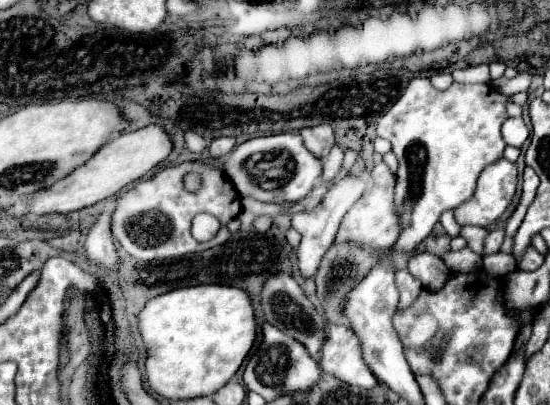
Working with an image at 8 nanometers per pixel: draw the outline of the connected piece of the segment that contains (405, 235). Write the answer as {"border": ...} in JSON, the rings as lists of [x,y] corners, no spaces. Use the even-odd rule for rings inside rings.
{"border":[[[415,77],[409,81],[401,99],[379,119],[377,125],[377,135],[391,143],[397,159],[401,157],[395,187],[395,203],[401,219],[401,235],[399,241],[391,247],[391,251],[399,249],[413,253],[419,247],[419,243],[431,233],[441,213],[445,213],[447,209],[455,209],[467,199],[471,199],[483,167],[503,157],[505,141],[501,137],[501,125],[509,117],[507,103],[525,105],[527,101],[529,101],[527,93],[517,93],[511,97],[503,95],[501,91],[495,91],[493,85],[489,87],[489,85],[453,83],[447,91],[437,91],[427,77]]]}

